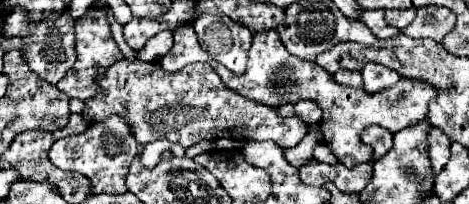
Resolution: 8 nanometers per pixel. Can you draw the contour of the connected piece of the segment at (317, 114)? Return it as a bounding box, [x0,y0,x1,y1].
[277,100,321,124]

